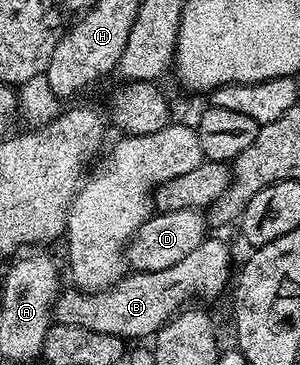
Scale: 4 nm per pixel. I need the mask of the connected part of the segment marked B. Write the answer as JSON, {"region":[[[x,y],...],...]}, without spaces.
{"region":[[[215,235],[205,237],[204,242],[182,263],[166,267],[166,271],[149,273],[129,272],[120,278],[118,284],[103,291],[86,291],[68,287],[56,299],[54,317],[56,321],[90,327],[90,331],[102,331],[102,335],[118,335],[125,339],[148,337],[176,316],[178,310],[191,297],[216,297],[228,283],[232,265],[232,253],[224,241]]]}

